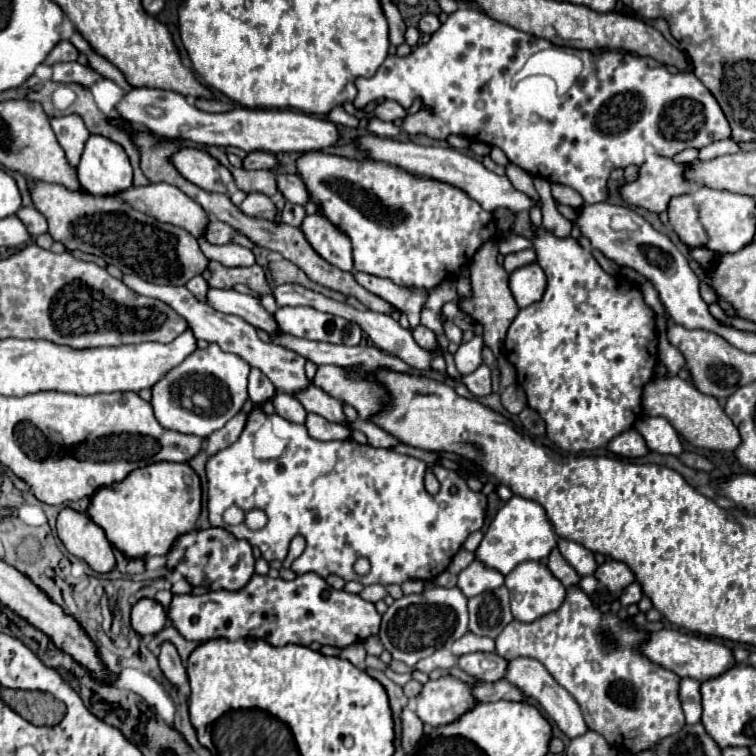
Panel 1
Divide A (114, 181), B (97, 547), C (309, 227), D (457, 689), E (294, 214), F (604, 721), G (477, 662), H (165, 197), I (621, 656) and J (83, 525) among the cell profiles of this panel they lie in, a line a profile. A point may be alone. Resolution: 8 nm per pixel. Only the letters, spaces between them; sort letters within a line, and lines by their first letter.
A
B J
C
D
E
F I
G
H

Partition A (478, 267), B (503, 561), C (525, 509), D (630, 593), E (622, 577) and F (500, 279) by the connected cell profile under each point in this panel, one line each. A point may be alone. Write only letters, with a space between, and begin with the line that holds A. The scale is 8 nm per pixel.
A F
B C
D
E

